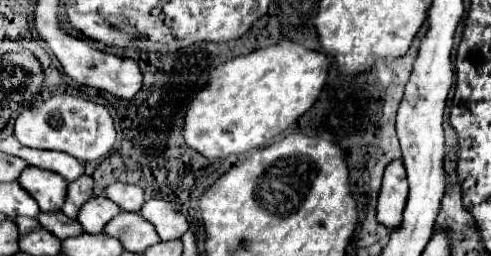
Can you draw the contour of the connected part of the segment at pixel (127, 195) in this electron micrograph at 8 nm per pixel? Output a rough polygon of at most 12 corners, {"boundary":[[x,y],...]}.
{"boundary":[[114,183],[106,195],[124,211],[140,211],[144,191]]}

